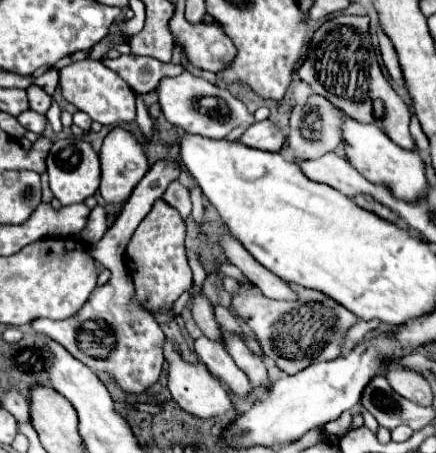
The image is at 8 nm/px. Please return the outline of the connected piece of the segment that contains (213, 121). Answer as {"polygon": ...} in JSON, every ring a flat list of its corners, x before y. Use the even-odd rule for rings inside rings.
{"polygon":[[184,71,182,75,178,77,170,77,170,79,162,79,160,87,158,87,158,103,164,111,164,117,176,125,176,127,182,127,184,131,188,133,196,133,196,135,202,135,202,137,210,137,210,139,224,139,234,127,248,127,254,123,254,115,246,109,246,105,234,97,228,89,222,89,222,87,216,87,200,77,194,77,192,73],[202,97,216,97,220,101,220,107,218,107,218,113,216,115,208,115,208,113,200,113,198,111,198,101]]}

